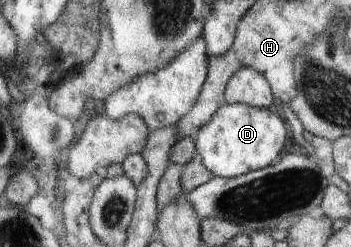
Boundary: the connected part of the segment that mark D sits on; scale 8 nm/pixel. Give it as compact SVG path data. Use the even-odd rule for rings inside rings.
M222 103L210 124L193 135L196 157L213 177L235 178L271 166L287 141L285 125L277 115L244 104Z

